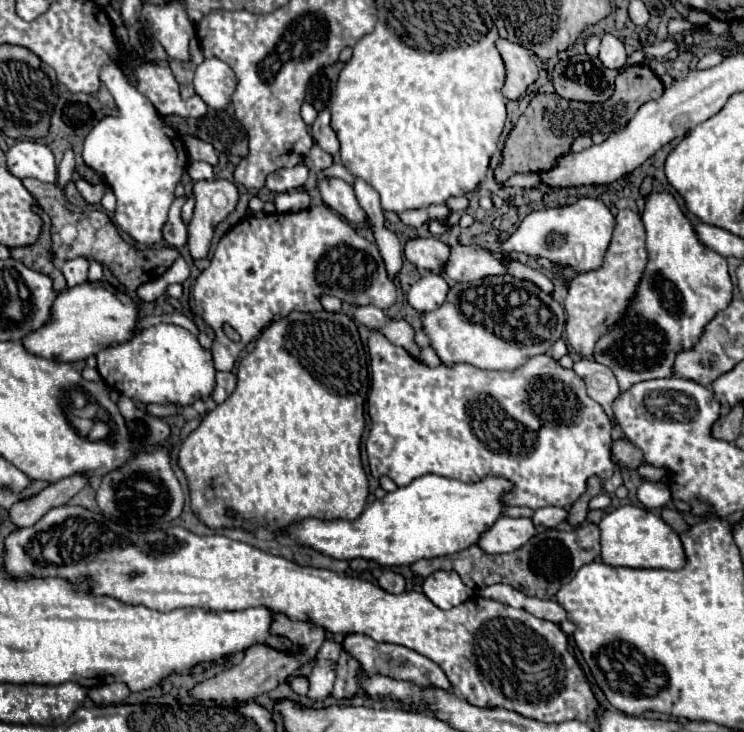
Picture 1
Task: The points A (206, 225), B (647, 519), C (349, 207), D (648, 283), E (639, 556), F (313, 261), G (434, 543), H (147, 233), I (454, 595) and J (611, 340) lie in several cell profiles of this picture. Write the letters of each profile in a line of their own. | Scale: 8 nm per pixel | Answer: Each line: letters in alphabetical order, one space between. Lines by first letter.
A
B E
C
D J
F
G
H
I

